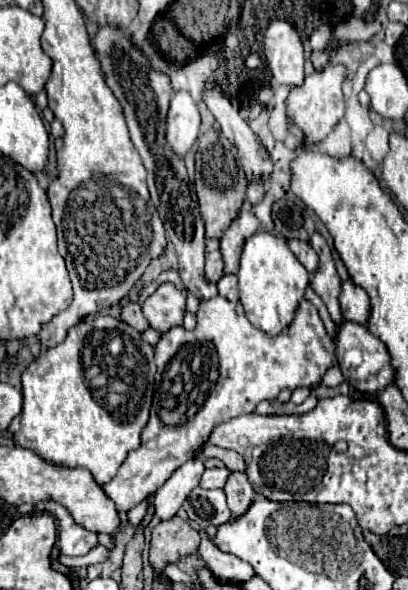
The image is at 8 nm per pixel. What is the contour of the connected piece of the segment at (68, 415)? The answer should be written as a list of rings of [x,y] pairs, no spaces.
[[[104,314],[84,318],[68,330],[68,336],[60,346],[40,354],[22,374],[24,408],[16,444],[32,450],[54,466],[86,468],[100,486],[110,482],[122,466],[126,454],[140,446],[140,434],[150,416],[154,372],[154,350],[150,344],[140,340],[138,330]]]

